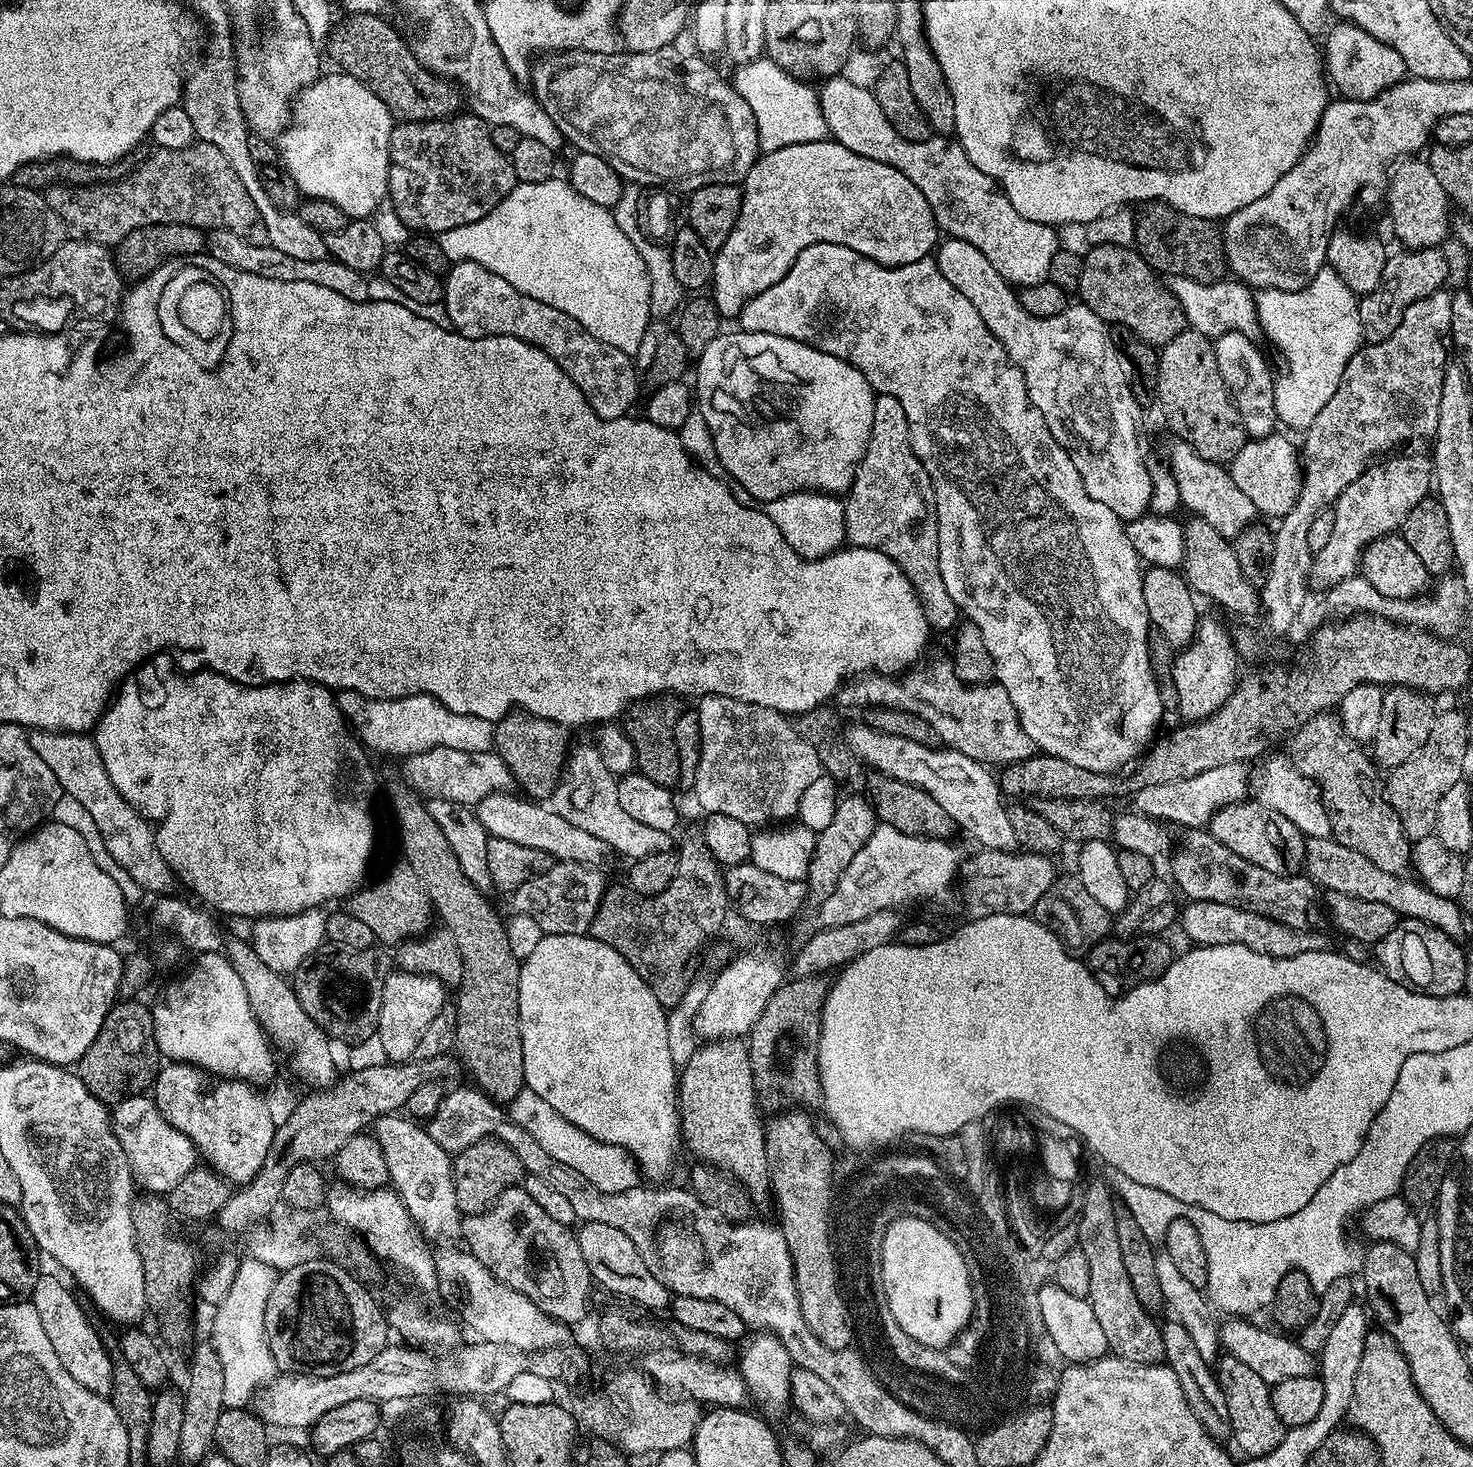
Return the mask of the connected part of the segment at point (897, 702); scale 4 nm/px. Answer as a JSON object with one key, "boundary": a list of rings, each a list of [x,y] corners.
{"boundary":[[[947,659],[929,668],[919,668],[905,671],[899,678],[877,679],[880,680],[877,684],[856,684],[852,688],[852,700],[856,704],[876,704],[914,714],[936,731],[941,745],[958,750],[966,754],[966,758],[974,758],[985,766],[1017,764],[1037,755],[1036,743],[1022,728],[1018,710],[1014,710],[1014,702],[1010,702],[1010,694],[1006,694],[1001,684],[966,685],[956,677]]]}

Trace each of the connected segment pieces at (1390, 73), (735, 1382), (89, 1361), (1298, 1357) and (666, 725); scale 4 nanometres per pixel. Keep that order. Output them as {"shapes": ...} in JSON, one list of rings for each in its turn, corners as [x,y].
{"shapes":[[[[1336,22],[1331,28],[1332,25],[1323,37],[1324,44],[1322,40],[1322,59],[1331,87],[1335,91],[1337,88],[1343,99],[1372,100],[1405,79],[1406,69],[1402,58],[1398,58],[1398,50],[1370,38],[1366,30],[1347,22]]],[[[679,1350],[655,1352],[643,1357],[642,1360],[643,1371],[647,1373],[657,1389],[673,1397],[687,1398],[704,1406],[744,1408],[750,1400],[748,1386],[743,1374],[735,1367],[727,1368],[728,1366],[724,1362],[704,1360],[701,1356],[687,1356],[685,1352]]],[[[37,1275],[36,1285],[30,1301],[34,1310],[38,1310],[38,1319],[50,1338],[50,1346],[54,1346],[54,1354],[58,1354],[58,1362],[66,1366],[66,1374],[74,1378],[74,1382],[82,1382],[86,1390],[99,1396],[112,1395],[112,1361],[108,1356],[100,1336],[94,1325],[88,1321],[82,1305],[76,1301],[76,1296],[56,1276]]],[[[1228,1318],[1219,1325],[1220,1347],[1227,1355],[1238,1358],[1250,1370],[1258,1373],[1265,1386],[1271,1386],[1278,1382],[1286,1382],[1286,1378],[1302,1378],[1313,1375],[1318,1368],[1318,1360],[1313,1353],[1305,1350],[1299,1339],[1281,1334],[1271,1327],[1259,1328],[1248,1318]]],[[[661,694],[650,696],[631,704],[622,717],[622,727],[630,738],[636,755],[635,767],[650,782],[658,782],[658,786],[675,789],[680,782],[680,759],[678,746],[674,746],[674,726],[678,723],[682,711],[682,700],[679,696]]]]}

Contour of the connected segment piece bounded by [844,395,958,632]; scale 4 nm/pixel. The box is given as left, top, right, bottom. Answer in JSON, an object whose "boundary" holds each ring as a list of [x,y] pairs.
{"boundary":[[[877,395],[874,402],[874,426],[866,454],[844,500],[844,534],[854,548],[878,550],[889,556],[910,578],[916,596],[924,607],[931,629],[944,632],[955,629],[958,609],[942,582],[938,570],[938,518],[930,474],[922,466],[910,442],[910,426],[898,398]]]}

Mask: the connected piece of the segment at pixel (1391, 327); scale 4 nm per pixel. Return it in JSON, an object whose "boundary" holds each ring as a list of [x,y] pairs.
{"boundary":[[[1439,247],[1399,251],[1393,251],[1389,255],[1376,289],[1366,296],[1359,297],[1358,300],[1362,334],[1364,340],[1370,344],[1390,338],[1390,334],[1398,330],[1398,322],[1402,322],[1402,314],[1410,305],[1441,291],[1447,285],[1444,283],[1448,280],[1448,260],[1440,253]]]}

